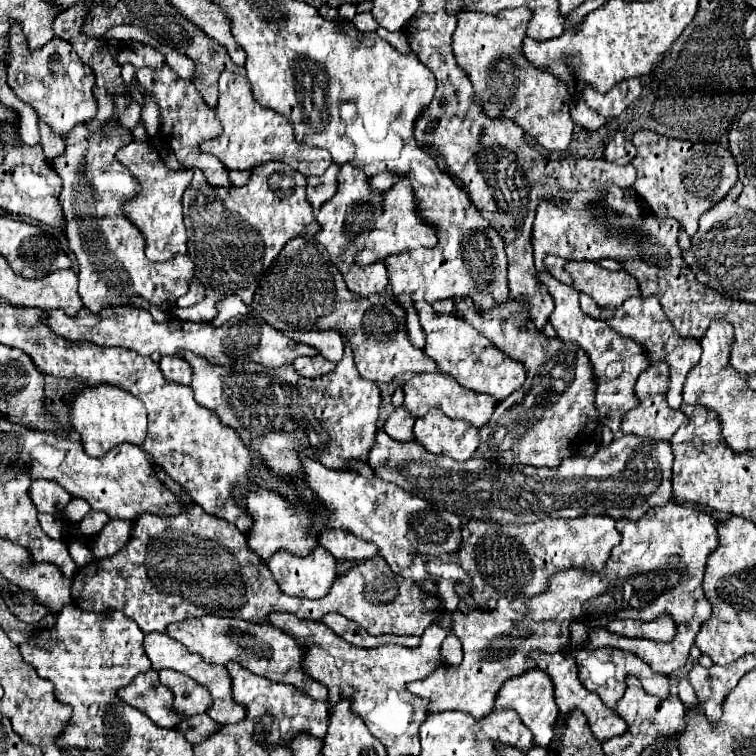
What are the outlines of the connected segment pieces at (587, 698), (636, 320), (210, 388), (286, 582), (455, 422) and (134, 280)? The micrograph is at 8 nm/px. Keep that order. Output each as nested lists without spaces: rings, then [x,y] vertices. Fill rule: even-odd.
[[[532,651],[530,657],[538,663],[538,667],[540,667],[542,671],[546,671],[546,673],[550,675],[550,679],[552,679],[552,683],[554,683],[556,705],[558,705],[558,709],[560,709],[560,721],[564,721],[572,711],[582,711],[584,717],[588,719],[588,725],[590,725],[594,737],[596,737],[600,743],[604,743],[604,741],[608,741],[608,739],[612,739],[612,737],[624,735],[624,733],[628,731],[628,725],[624,723],[624,719],[618,717],[612,709],[608,709],[608,707],[600,701],[600,697],[598,697],[596,693],[588,691],[588,689],[580,683],[576,663],[574,663],[574,659],[572,659],[570,655],[562,655],[562,653],[546,655],[546,653],[542,653],[542,651]]]
[[[630,297],[630,299],[626,299],[622,303],[622,317],[612,317],[612,319],[608,319],[608,323],[620,335],[638,341],[640,345],[646,345],[652,363],[666,361],[670,365],[668,399],[672,403],[672,409],[680,409],[680,405],[682,405],[682,385],[684,385],[684,379],[686,379],[688,371],[700,359],[700,353],[702,353],[700,343],[694,341],[694,339],[684,339],[684,337],[678,335],[678,331],[672,327],[672,323],[668,323],[668,319],[666,319],[666,315],[664,315],[656,297]]]
[[[344,339],[344,359],[336,365],[334,371],[318,377],[318,379],[304,379],[292,371],[290,365],[284,367],[260,367],[260,365],[234,365],[234,367],[220,367],[198,355],[184,355],[184,359],[194,369],[194,397],[200,405],[218,413],[220,421],[226,427],[234,427],[240,431],[240,437],[252,451],[260,451],[260,457],[272,471],[280,471],[280,475],[292,475],[300,479],[304,475],[300,471],[298,453],[304,451],[310,459],[322,461],[328,469],[346,469],[350,459],[362,459],[368,455],[372,447],[372,439],[376,437],[376,421],[378,421],[378,407],[380,407],[380,389],[376,383],[364,379],[352,359],[352,349]]]
[[[320,545],[314,547],[312,553],[306,555],[306,557],[296,557],[296,555],[292,555],[290,551],[280,549],[280,551],[276,551],[276,553],[270,557],[268,567],[270,567],[270,571],[274,573],[280,589],[282,589],[286,595],[292,595],[292,597],[320,599],[320,597],[324,597],[324,595],[330,591],[334,579],[338,577],[336,559],[334,559],[324,547],[320,547]]]
[[[432,409],[426,417],[416,419],[414,435],[424,443],[426,451],[466,461],[478,447],[478,429],[464,419],[450,419],[442,411]]]
[[[116,123],[98,133],[90,133],[84,125],[76,125],[66,135],[64,155],[54,161],[54,171],[64,185],[60,205],[68,217],[66,239],[80,265],[80,297],[84,305],[96,313],[106,307],[128,307],[134,297],[142,297],[150,305],[170,311],[174,299],[188,291],[194,263],[188,261],[188,255],[176,255],[172,263],[152,263],[144,255],[146,239],[122,209],[126,201],[140,193],[140,183],[116,161],[116,151],[120,147],[114,145],[114,137],[122,137],[124,143],[132,141],[130,131],[116,127]]]

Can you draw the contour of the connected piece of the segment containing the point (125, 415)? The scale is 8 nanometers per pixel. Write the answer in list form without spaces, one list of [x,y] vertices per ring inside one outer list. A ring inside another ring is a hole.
[[[88,387],[80,389],[76,399],[72,401],[72,427],[82,437],[84,451],[92,457],[104,457],[112,447],[120,443],[142,445],[146,439],[146,411],[144,403],[140,403],[132,393],[122,391],[118,387]]]

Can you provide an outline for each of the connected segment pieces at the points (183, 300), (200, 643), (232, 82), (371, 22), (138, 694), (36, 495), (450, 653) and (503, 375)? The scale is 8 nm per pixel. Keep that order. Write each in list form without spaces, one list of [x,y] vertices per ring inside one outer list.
[[[192,281],[190,291],[188,291],[184,297],[180,297],[180,299],[176,301],[176,305],[178,305],[178,307],[192,307],[192,305],[196,305],[196,303],[202,301],[202,299],[204,299],[204,287],[202,287],[198,281]]]
[[[208,615],[200,619],[184,619],[178,623],[170,623],[166,633],[172,639],[180,641],[188,651],[200,653],[208,663],[226,665],[228,661],[238,661],[242,667],[250,669],[260,677],[278,683],[290,683],[318,701],[328,701],[328,689],[320,685],[316,679],[308,679],[302,669],[306,647],[282,629],[274,627],[272,623],[248,623],[240,619],[220,619]]]
[[[224,71],[220,75],[220,95],[216,105],[216,117],[222,125],[222,135],[218,135],[212,141],[204,141],[200,151],[218,157],[226,169],[244,171],[254,167],[256,163],[266,163],[274,159],[274,161],[288,163],[292,169],[298,169],[306,177],[318,177],[332,165],[332,157],[328,155],[328,151],[296,143],[292,125],[288,123],[288,119],[284,119],[272,109],[260,107],[252,99],[252,87],[248,87],[248,81],[236,73]]]
[[[358,13],[358,15],[352,19],[352,23],[354,23],[358,29],[362,29],[362,31],[376,31],[376,29],[378,29],[378,23],[376,23],[376,19],[374,19],[370,13]]]
[[[152,669],[148,673],[140,673],[130,685],[122,687],[118,697],[124,699],[124,703],[130,707],[146,713],[160,727],[172,729],[184,719],[172,707],[172,691],[158,681],[158,673]]]
[[[46,479],[34,481],[30,487],[30,495],[32,495],[36,509],[40,513],[50,513],[50,515],[54,515],[54,513],[58,515],[60,509],[64,509],[72,499],[68,495],[68,491],[64,491],[60,485],[46,481]]]
[[[450,633],[442,643],[442,659],[446,665],[458,665],[462,661],[462,647],[460,641]]]
[[[424,299],[414,301],[414,309],[420,317],[420,323],[426,331],[426,347],[424,351],[438,363],[442,373],[452,375],[462,387],[472,389],[476,393],[486,393],[496,401],[518,391],[526,381],[526,369],[520,361],[510,359],[502,351],[498,351],[484,335],[480,335],[472,325],[462,323],[462,319],[454,315],[434,313],[430,303]]]

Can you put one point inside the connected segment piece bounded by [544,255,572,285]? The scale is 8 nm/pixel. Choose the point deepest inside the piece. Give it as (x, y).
(555, 265)

